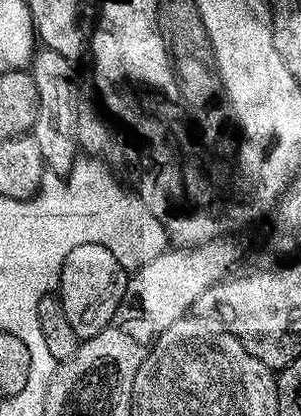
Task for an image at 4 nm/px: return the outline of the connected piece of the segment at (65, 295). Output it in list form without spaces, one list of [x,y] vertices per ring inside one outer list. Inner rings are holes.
[[[85,244],[73,249],[68,259],[64,259],[56,293],[61,297],[64,315],[68,315],[68,323],[72,323],[72,331],[76,331],[79,339],[95,337],[112,324],[116,311],[122,306],[127,280],[128,270],[103,245]]]

